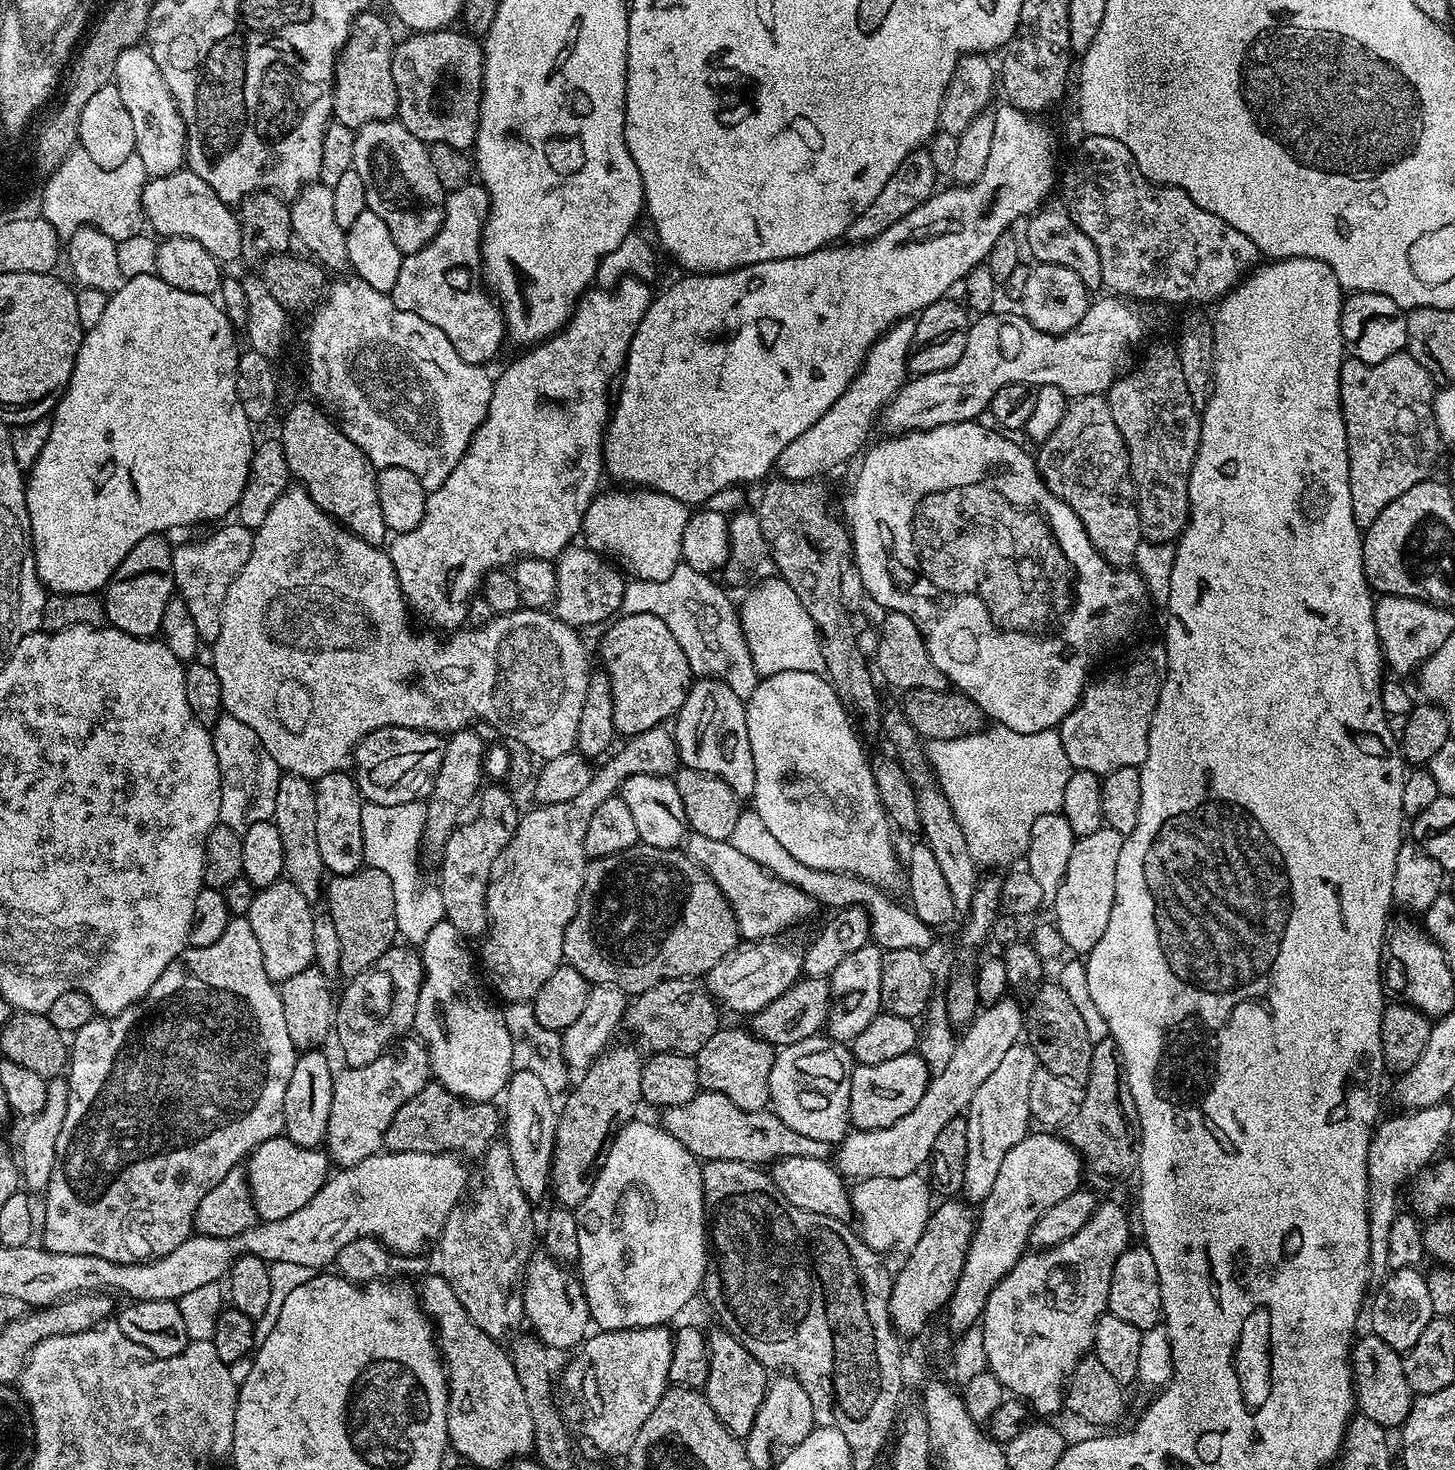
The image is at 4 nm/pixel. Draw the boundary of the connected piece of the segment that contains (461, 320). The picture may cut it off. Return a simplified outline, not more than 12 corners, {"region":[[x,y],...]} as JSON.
{"region":[[488,191],[444,198],[444,221],[404,256],[394,306],[438,326],[465,364],[505,343],[482,279]]}

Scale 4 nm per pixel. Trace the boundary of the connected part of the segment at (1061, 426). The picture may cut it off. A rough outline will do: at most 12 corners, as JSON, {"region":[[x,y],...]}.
{"region":[[1103,395],[1039,445],[1044,484],[1127,569],[1142,543],[1130,458]]}

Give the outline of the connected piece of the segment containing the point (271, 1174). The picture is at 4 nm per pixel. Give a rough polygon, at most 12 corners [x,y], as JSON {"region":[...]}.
{"region":[[281,1134],[246,1160],[261,1221],[302,1210],[330,1175],[320,1148]]}

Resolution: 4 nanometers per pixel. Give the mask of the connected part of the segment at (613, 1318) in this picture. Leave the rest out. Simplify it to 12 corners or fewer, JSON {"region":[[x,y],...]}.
{"region":[[625,1124],[575,1209],[597,1329],[667,1325],[710,1268],[704,1174]]}

